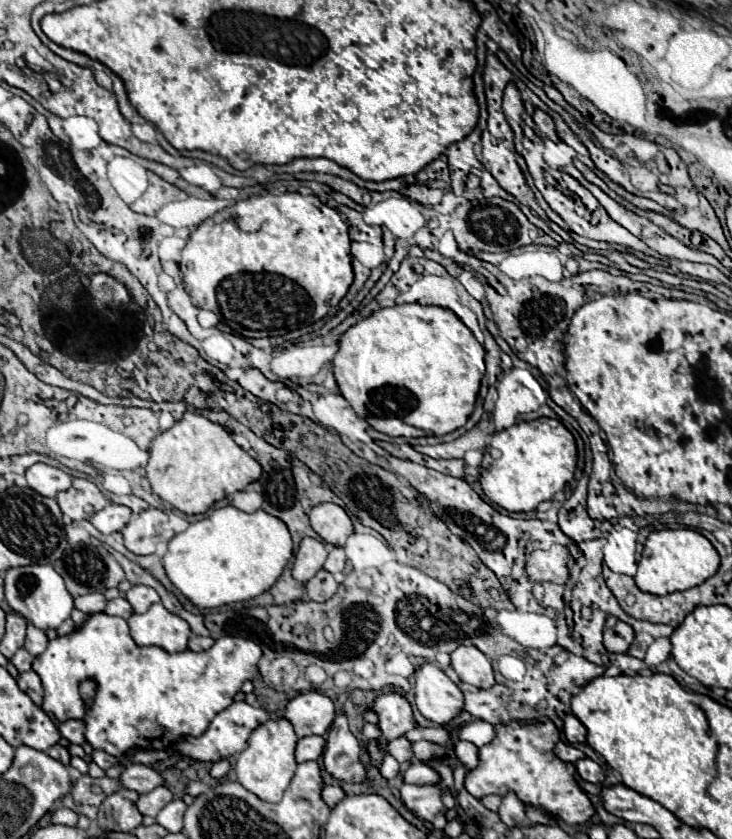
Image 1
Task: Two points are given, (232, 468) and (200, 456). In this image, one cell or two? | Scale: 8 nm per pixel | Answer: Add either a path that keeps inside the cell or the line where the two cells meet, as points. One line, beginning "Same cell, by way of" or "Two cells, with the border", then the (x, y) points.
Same cell, by way of (216, 459)

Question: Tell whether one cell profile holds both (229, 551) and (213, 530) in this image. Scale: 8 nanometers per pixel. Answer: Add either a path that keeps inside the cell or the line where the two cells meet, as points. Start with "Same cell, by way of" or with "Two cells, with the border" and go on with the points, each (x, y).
Same cell, by way of (225, 540)

